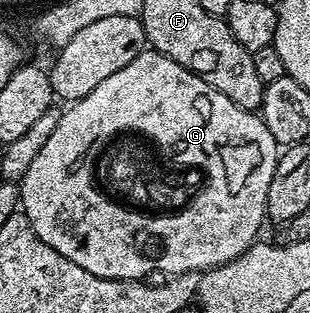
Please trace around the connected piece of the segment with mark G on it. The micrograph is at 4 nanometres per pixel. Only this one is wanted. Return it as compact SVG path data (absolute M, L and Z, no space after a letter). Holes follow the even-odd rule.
M145 48L122 71L114 71L90 95L71 102L61 112L58 125L34 163L18 184L20 209L42 243L54 247L58 255L66 255L70 263L78 263L82 271L111 281L138 281L147 278L148 269L161 269L164 275L207 271L241 257L257 240L260 224L266 221L266 195L270 179L274 179L278 146L259 112L238 107L222 91L214 91L198 75L174 63L155 49ZM136 145L168 153L168 163L196 161L212 173L212 185L192 201L188 213L175 216L164 211L161 217L151 217L136 209L127 209L128 169L124 160Z

